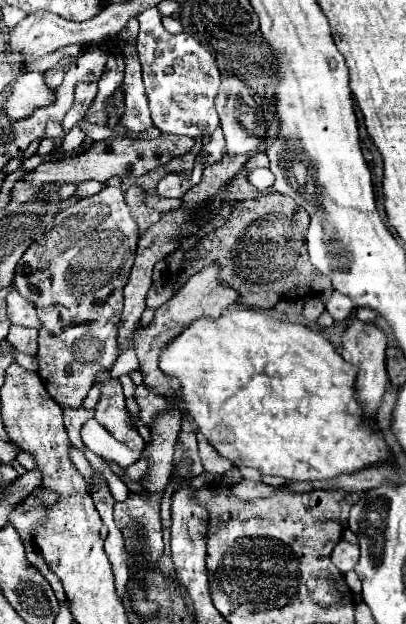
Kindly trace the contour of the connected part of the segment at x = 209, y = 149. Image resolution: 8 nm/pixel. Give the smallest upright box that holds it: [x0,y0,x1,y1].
[199,128,223,168]

